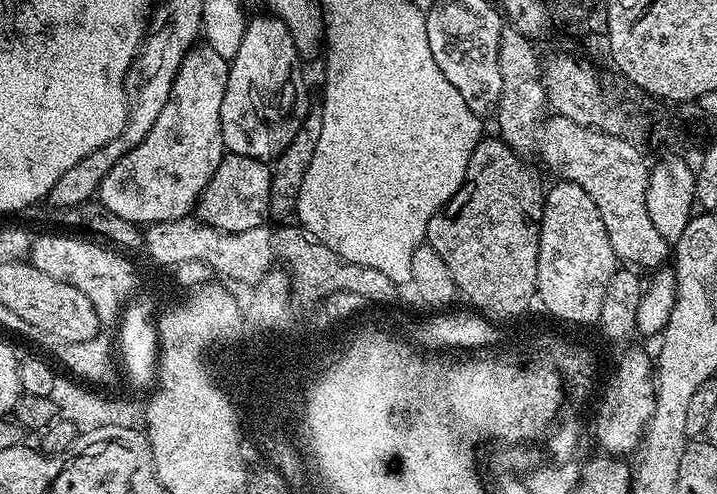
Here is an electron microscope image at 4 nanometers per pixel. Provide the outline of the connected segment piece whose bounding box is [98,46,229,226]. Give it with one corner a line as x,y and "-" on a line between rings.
193,46
189,48
188,53
184,55
184,63
180,65
180,71
176,74
176,80
172,84
172,89
166,94
165,100
168,101
161,106
160,113
156,116
156,121
149,126
148,133
146,133
140,140
140,145
138,145
137,148
136,145
129,147
127,154
125,154
124,157
113,166
113,168
106,174
106,178
102,178
98,200
104,204
106,210
112,211
118,216
118,218
128,219
132,224
147,226
149,224
157,224
158,222
166,222
167,220
177,220
178,218
189,215
189,213
197,207
200,195
204,193
204,187
210,182
210,178
212,177
211,171
214,165
220,164
222,158
226,154
224,149
224,139
222,138
222,130
217,126
217,118
222,114
222,98
226,94
226,82
229,77
228,65
229,61
220,57
209,46
202,46
202,48
199,48
199,46

